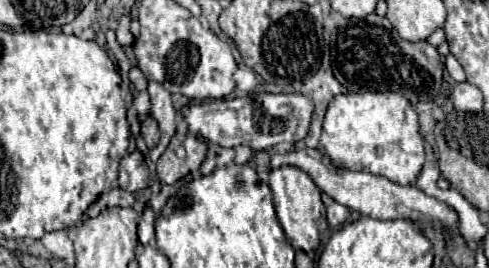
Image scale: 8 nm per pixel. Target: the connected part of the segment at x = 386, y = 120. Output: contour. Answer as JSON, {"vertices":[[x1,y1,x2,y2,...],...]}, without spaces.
{"vertices":[[357,92,335,96,323,120,321,148,337,168,379,174,395,184,417,184,425,164,417,112,401,94]]}

